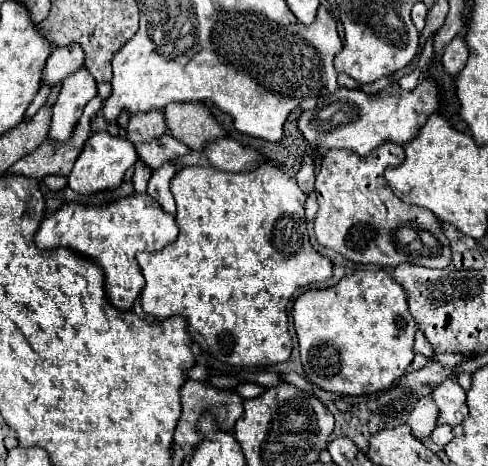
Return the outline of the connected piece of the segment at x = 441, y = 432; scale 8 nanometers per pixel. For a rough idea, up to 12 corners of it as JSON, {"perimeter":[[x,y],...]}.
{"perimeter":[[447,424],[431,434],[431,440],[441,446],[453,440],[453,426]]}

